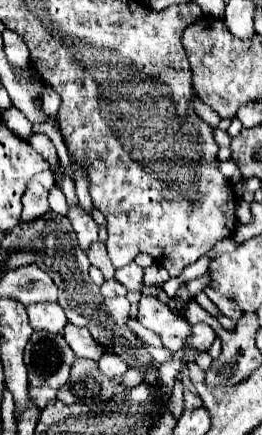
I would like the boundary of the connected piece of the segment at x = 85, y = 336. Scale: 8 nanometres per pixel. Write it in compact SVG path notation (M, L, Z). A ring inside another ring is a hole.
M71 322L65 324L63 328L63 338L67 340L67 344L71 346L71 350L81 356L81 358L91 358L91 360L97 360L105 350L93 342L91 334L87 328L79 328Z

